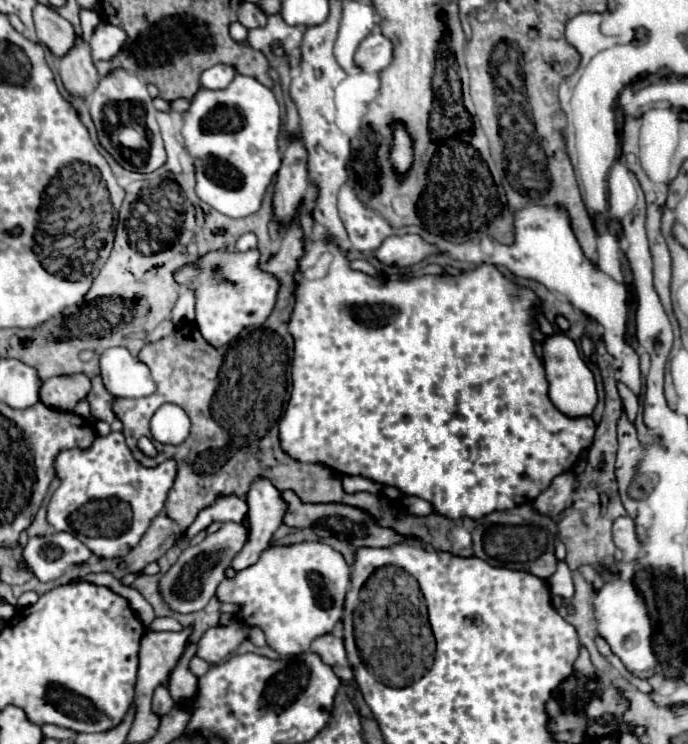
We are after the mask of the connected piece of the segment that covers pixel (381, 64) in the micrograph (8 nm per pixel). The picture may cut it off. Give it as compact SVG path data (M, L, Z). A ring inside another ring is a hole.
M374 30L370 36L366 36L366 40L362 40L356 52L356 64L366 72L380 72L390 66L392 56L392 42L380 30Z

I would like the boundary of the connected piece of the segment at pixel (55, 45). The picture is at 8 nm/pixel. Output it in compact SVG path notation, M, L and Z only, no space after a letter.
M36 4L32 10L34 26L38 40L46 44L52 54L64 56L76 40L76 32L68 20L64 20L52 6L46 4Z

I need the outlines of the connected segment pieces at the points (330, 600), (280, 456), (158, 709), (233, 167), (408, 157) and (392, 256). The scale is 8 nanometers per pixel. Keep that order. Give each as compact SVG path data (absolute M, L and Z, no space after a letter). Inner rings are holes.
M302 542L292 546L270 546L260 554L260 560L254 566L238 572L232 580L222 580L216 594L222 602L240 604L240 612L236 616L250 626L260 626L266 634L266 642L270 648L280 654L302 654L310 648L310 642L314 638L330 634L336 622L342 618L348 584L350 566L340 552L324 542Z
M312 184L312 188L314 196L300 204L296 216L286 226L280 250L264 264L264 270L280 280L280 292L272 316L260 328L260 338L244 338L232 346L216 348L202 338L196 324L184 324L174 330L174 334L158 342L150 342L140 350L138 358L150 368L156 382L156 392L146 398L114 398L112 412L124 424L126 444L140 464L154 468L160 462L176 460L178 474L174 486L168 492L166 514L176 522L178 536L182 536L194 522L198 512L214 504L216 498L230 494L246 496L250 482L256 476L264 476L272 480L278 490L292 490L302 502L348 504L368 512L370 516L374 516L374 520L378 520L378 524L382 524L384 528L392 528L394 532L404 536L404 540L414 540L436 550L452 550L448 532L452 526L456 526L456 522L450 522L438 514L430 514L424 518L412 516L398 502L388 500L384 494L346 494L342 490L340 478L334 478L334 472L330 468L326 468L324 464L298 462L280 448L276 422L280 420L282 402L286 398L286 368L292 350L292 336L286 326L296 300L294 274L298 270L298 260L304 256L308 240L300 218L302 214L312 214L316 204L316 186ZM220 386L226 388L224 400L214 400ZM166 402L178 404L192 420L190 438L180 446L164 446L150 436L150 418ZM140 436L148 436L158 448L156 458L146 458L138 450L136 442Z
M158 686L154 690L154 698L152 698L152 710L154 710L154 714L156 716L164 716L164 714L168 714L172 710L172 706L174 706L174 700L172 700L168 688L166 686Z
M236 74L224 90L198 90L190 100L190 108L184 112L182 136L184 144L194 158L196 168L196 196L230 218L246 218L260 210L266 188L278 174L282 156L278 148L280 132L280 108L274 92L250 76Z
M392 122L392 144L390 144L390 164L398 176L406 176L414 160L412 136L406 132L402 122Z
M404 234L404 236L386 238L382 246L376 250L376 258L390 266L412 266L434 252L436 246L426 242L422 236Z

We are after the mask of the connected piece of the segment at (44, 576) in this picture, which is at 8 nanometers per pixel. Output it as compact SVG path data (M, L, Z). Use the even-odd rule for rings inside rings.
M54 532L52 536L34 536L22 548L18 568L28 568L40 582L50 582L62 572L80 562L88 562L92 552L68 532Z

